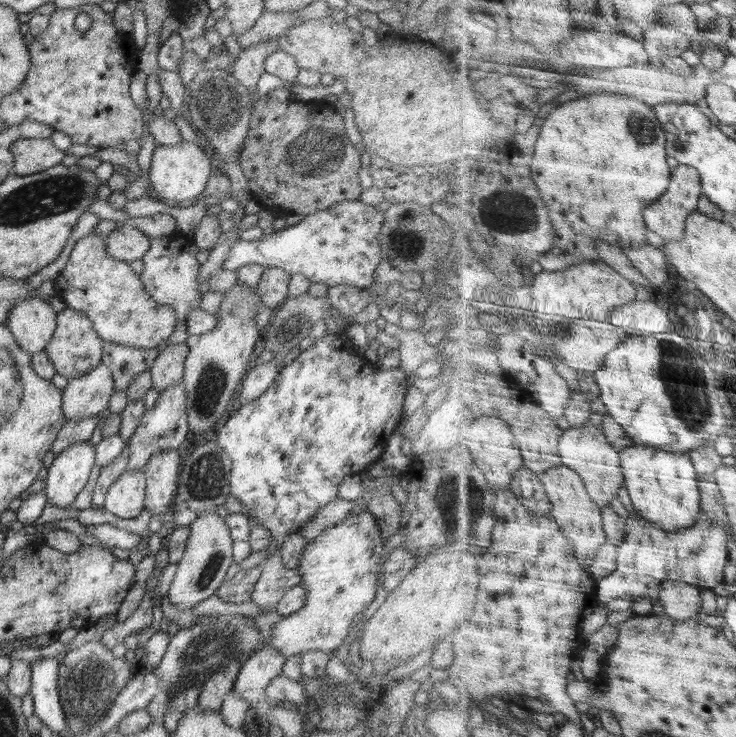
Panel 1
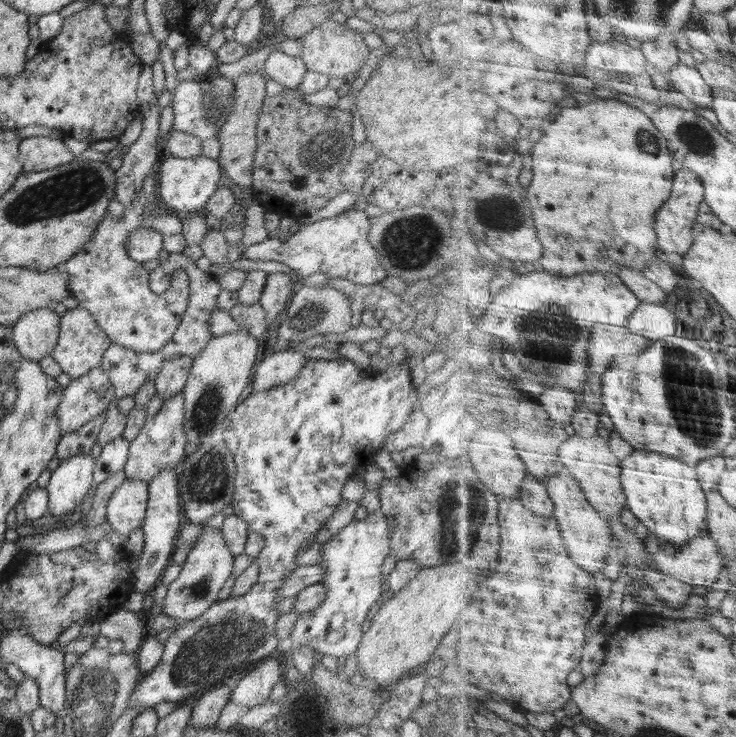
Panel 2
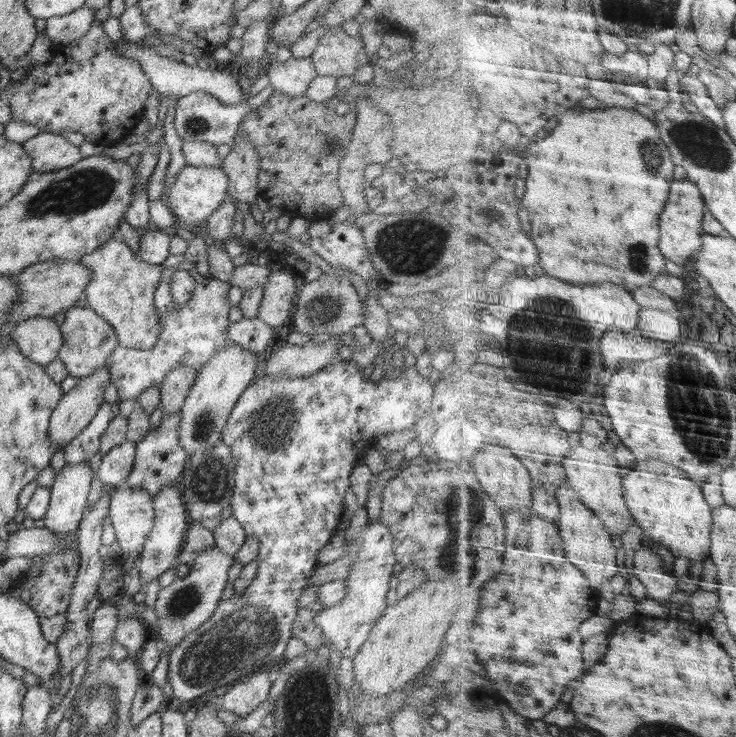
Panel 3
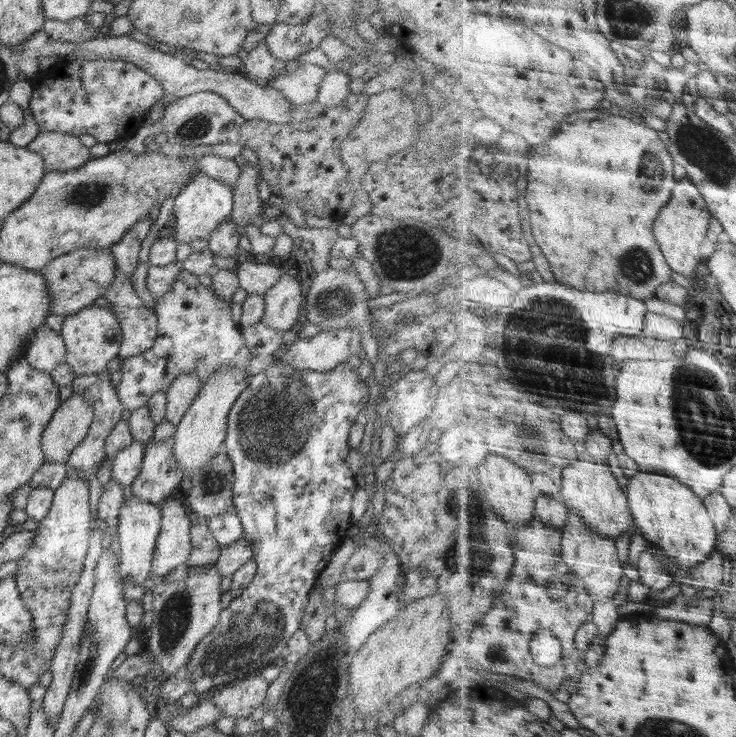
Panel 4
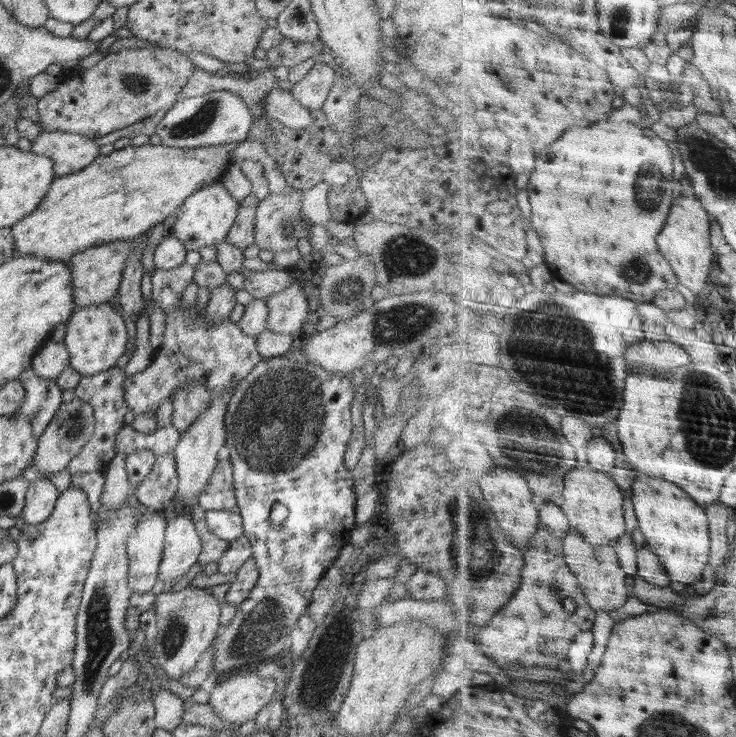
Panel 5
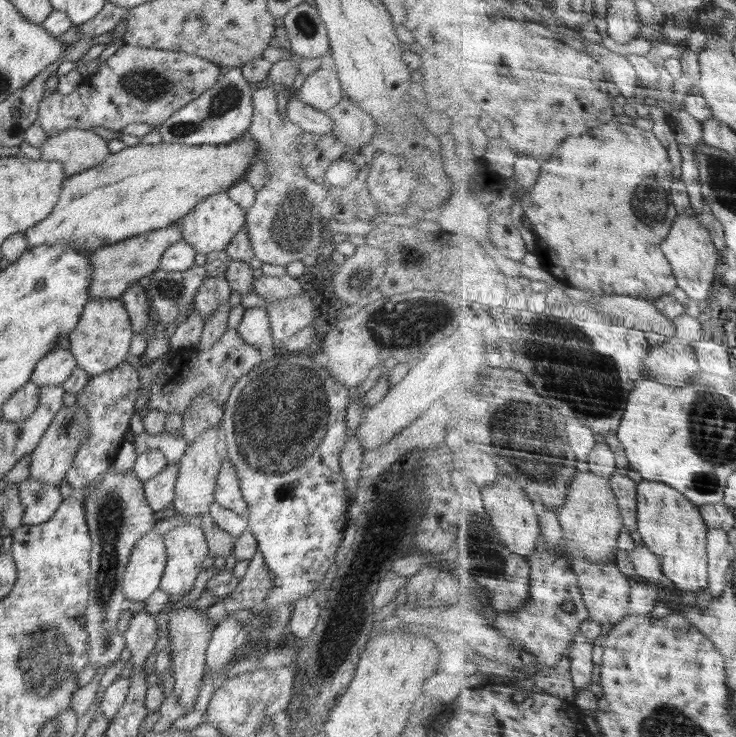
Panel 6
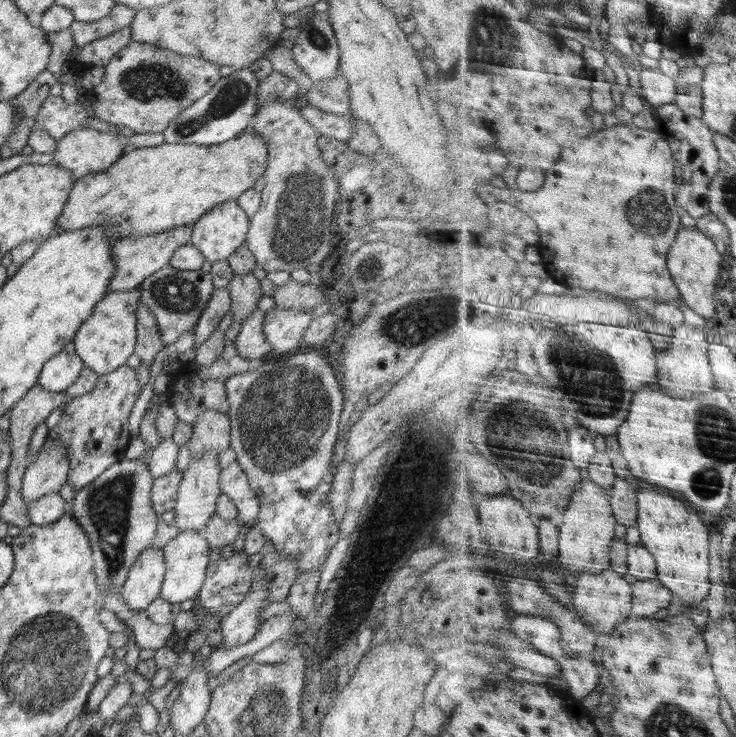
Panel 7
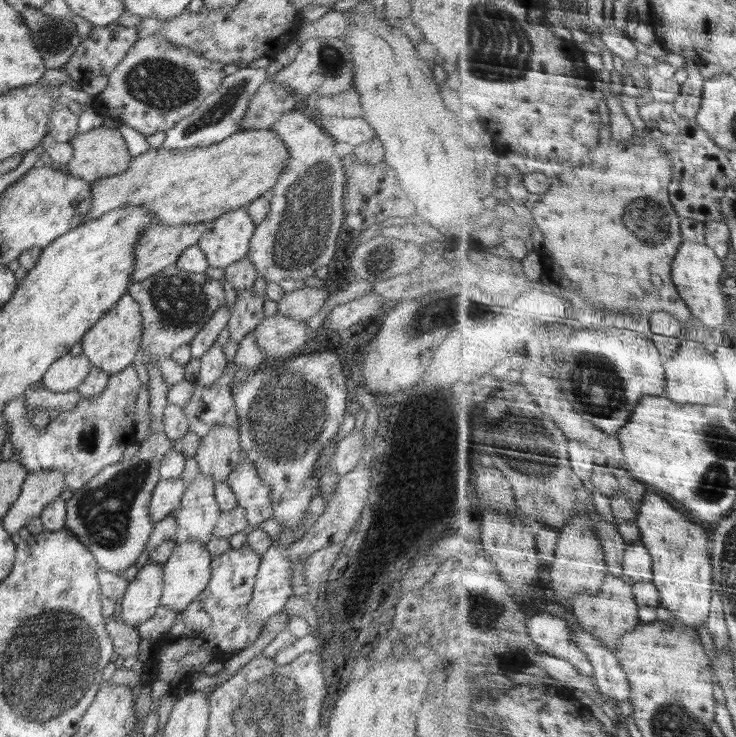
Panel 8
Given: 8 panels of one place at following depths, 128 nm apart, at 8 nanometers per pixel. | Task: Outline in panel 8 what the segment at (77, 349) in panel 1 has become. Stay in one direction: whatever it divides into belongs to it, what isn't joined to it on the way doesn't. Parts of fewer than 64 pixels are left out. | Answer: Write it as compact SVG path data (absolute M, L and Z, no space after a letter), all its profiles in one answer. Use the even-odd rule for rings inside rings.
M127 292L124 293L120 300L111 306L110 310L107 310L81 338L82 354L89 358L92 366L110 375L120 372L126 366L131 365L132 361L138 356L143 335L142 323L138 302Z

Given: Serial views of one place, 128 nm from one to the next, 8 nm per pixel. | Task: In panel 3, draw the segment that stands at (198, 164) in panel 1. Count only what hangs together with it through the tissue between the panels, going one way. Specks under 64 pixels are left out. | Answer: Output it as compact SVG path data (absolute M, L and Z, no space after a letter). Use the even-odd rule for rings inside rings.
M185 165L178 175L173 186L169 189L167 202L169 210L178 218L178 224L191 228L200 226L208 219L218 208L220 203L229 199L227 194L228 177L226 173L218 167L199 167L194 165Z

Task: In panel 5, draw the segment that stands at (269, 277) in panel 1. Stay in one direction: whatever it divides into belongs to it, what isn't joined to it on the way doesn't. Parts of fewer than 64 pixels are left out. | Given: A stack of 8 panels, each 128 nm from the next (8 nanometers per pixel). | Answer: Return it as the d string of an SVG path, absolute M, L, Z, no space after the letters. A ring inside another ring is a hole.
M295 282L265 301L269 313L267 328L272 332L289 335L297 334L308 314L308 301L302 288Z

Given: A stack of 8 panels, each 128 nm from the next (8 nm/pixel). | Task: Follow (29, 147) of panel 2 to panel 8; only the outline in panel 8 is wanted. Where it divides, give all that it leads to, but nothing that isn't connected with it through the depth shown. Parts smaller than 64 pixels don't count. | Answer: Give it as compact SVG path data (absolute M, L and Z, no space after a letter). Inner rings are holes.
M101 125L86 133L76 134L69 140L69 143L72 145L73 155L67 167L69 173L76 178L91 183L96 179L122 174L128 170L132 156L118 129L110 129Z

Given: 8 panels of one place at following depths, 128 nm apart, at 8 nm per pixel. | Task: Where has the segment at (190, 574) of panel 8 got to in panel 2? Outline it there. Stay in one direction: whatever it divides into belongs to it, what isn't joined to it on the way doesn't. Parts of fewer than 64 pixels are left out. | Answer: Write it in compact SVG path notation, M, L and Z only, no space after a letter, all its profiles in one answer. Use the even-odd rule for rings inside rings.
M164 467L152 478L152 482L149 482L147 486L149 496L146 516L141 526L144 532L144 550L138 558L138 568L132 573L133 590L140 593L152 590L160 583L166 567L170 566L171 556L175 548L174 541L184 523L181 497L180 492L178 492L177 473L168 470L168 467Z

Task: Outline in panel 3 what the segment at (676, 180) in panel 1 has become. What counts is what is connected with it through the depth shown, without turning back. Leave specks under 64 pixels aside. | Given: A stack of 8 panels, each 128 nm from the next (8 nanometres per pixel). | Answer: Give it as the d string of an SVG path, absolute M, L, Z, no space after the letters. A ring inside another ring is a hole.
M686 178L674 182L671 190L671 200L667 204L660 222L660 246L667 259L683 267L690 258L694 258L703 249L707 207L707 200L696 181Z

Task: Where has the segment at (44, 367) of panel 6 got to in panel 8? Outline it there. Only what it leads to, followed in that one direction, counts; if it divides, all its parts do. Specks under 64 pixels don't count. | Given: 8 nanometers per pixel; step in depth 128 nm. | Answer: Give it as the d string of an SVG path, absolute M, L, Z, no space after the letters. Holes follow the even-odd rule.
M69 352L58 357L44 373L43 386L54 392L74 390L84 382L92 364L84 354L72 356Z

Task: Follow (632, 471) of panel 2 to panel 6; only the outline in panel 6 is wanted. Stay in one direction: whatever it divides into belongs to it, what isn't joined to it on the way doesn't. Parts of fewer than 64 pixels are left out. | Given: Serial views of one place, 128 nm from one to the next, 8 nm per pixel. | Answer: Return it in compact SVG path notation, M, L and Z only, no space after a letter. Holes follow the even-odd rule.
M644 480L639 484L639 531L648 548L659 557L664 572L683 591L700 592L710 584L710 528L696 503L664 482Z

